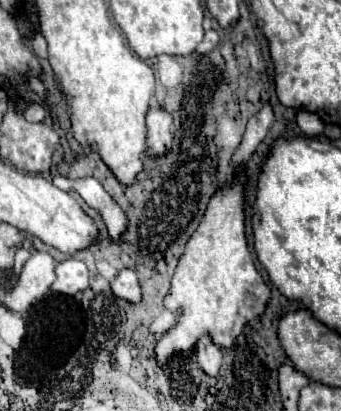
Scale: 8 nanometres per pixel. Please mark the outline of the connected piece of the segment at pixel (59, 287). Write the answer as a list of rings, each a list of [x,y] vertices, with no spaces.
[[[68,258],[56,264],[56,280],[52,284],[54,292],[74,296],[88,288],[88,268],[76,258]]]

